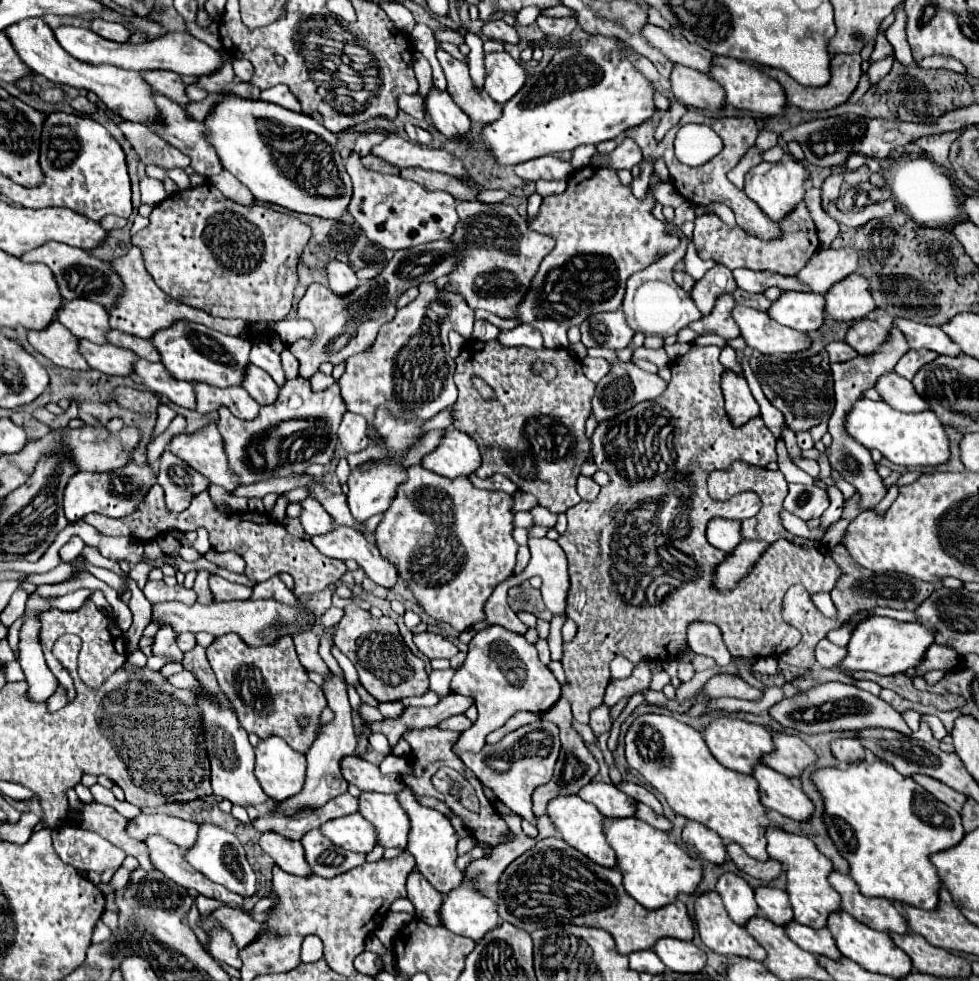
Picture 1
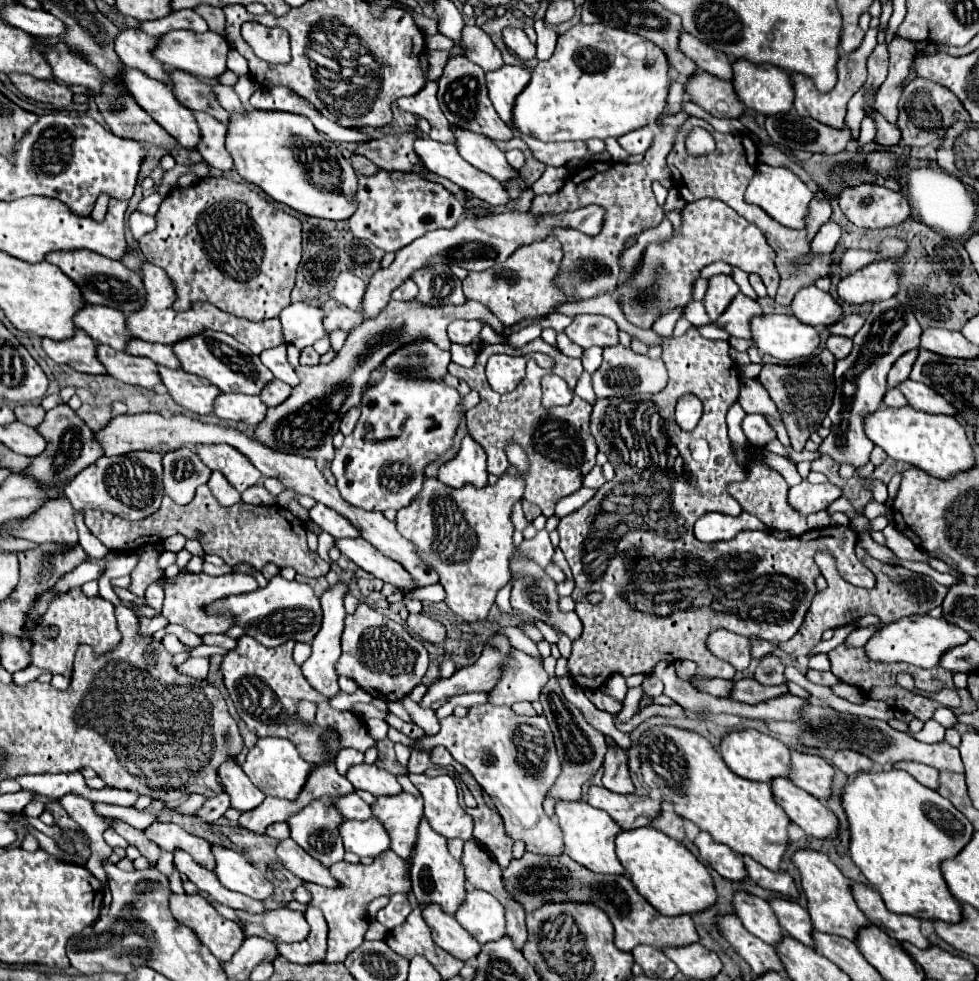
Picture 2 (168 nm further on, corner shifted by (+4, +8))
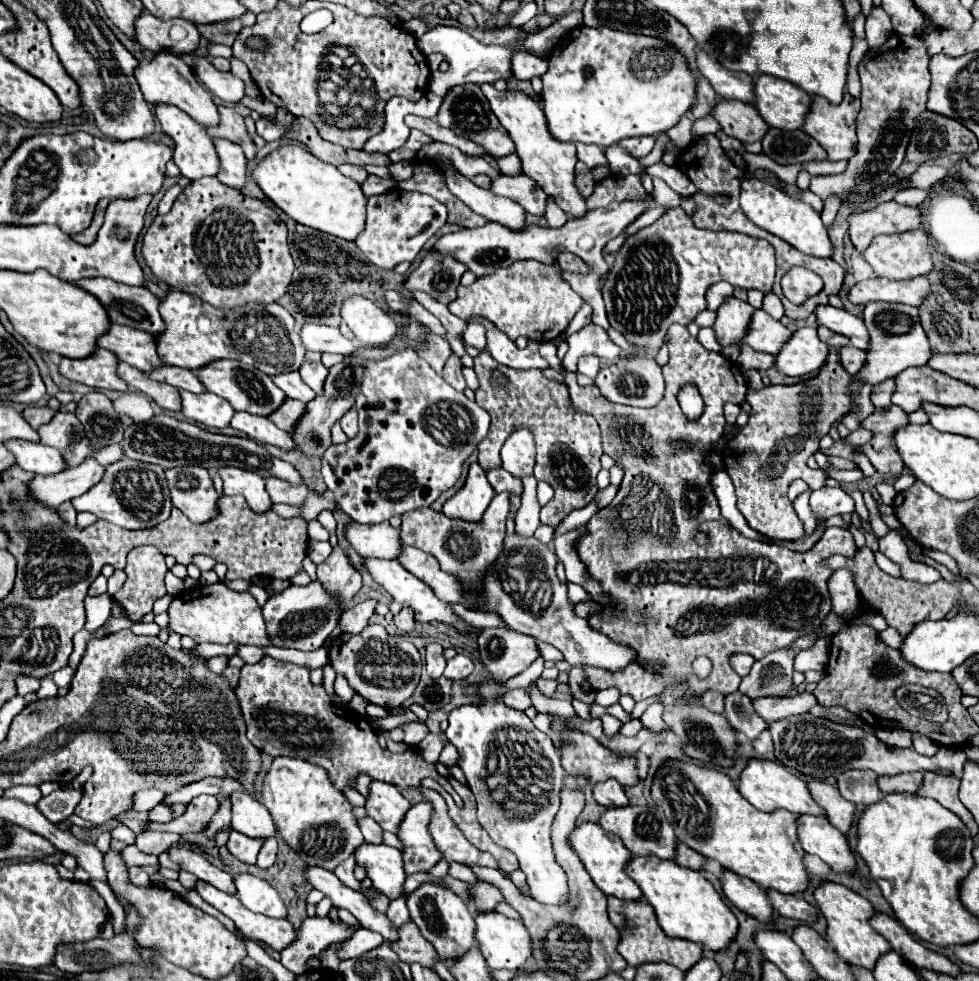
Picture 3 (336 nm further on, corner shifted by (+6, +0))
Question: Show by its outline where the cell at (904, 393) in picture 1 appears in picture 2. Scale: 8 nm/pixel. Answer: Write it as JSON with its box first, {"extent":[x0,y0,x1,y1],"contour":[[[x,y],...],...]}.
{"extent":[898,378,956,414],"contour":[[[908,378],[898,384],[898,390],[904,394],[914,410],[926,410],[932,414],[956,414],[954,406],[950,406],[944,398],[940,398],[940,394],[936,394],[934,390],[930,390],[930,386],[922,382],[914,382]]]}

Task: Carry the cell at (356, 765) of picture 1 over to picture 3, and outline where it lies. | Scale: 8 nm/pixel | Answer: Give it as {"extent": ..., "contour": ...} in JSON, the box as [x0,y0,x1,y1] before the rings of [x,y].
{"extent":[366,782,410,834],"contour":[[[372,782],[370,796],[366,800],[368,816],[374,818],[384,830],[398,834],[398,826],[404,814],[410,810],[410,802],[400,794],[400,790],[386,782]]]}

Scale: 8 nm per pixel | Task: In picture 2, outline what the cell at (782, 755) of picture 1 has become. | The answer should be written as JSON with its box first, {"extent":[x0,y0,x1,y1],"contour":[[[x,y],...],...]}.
{"extent":[790,748,834,800],"contour":[[[790,748],[790,758],[790,780],[812,796],[826,800],[830,796],[830,784],[834,776],[832,766],[822,756],[806,754],[796,748]]]}

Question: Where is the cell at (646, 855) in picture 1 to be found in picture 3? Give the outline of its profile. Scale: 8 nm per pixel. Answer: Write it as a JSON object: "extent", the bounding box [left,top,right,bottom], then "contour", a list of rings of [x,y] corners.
{"extent":[626,858,738,952],"contour":[[[634,858],[634,862],[626,866],[626,872],[640,886],[644,898],[654,906],[658,924],[666,936],[702,944],[712,952],[728,950],[730,942],[738,936],[736,916],[700,872],[680,868],[676,862],[664,862],[660,858]]]}

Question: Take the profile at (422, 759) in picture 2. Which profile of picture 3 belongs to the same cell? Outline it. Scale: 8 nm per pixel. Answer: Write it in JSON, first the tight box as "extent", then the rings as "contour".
{"extent":[236,656,463,806],"contour":[[[264,656],[258,664],[246,664],[242,668],[240,684],[236,686],[236,696],[240,700],[244,720],[248,726],[248,740],[256,748],[260,748],[262,752],[266,752],[274,758],[276,756],[294,756],[294,758],[302,758],[306,762],[324,766],[328,770],[328,776],[332,778],[332,784],[336,784],[338,790],[344,790],[348,786],[356,788],[356,778],[362,772],[368,774],[372,780],[382,780],[382,782],[394,784],[398,788],[418,788],[424,778],[434,778],[452,796],[457,805],[463,806],[462,799],[448,780],[438,774],[436,766],[426,762],[416,748],[408,748],[402,754],[394,754],[388,748],[382,748],[378,744],[378,734],[370,726],[370,722],[350,708],[332,706],[324,686],[314,686],[310,682],[308,670],[302,666],[296,666],[292,662],[274,660],[270,656]]]}

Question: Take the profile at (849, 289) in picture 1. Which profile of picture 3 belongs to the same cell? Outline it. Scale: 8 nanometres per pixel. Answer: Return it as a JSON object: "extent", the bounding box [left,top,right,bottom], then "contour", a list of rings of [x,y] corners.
{"extent":[848,276,930,306],"contour":[[[926,276],[912,278],[910,282],[904,280],[888,280],[888,278],[870,278],[858,282],[848,298],[854,304],[864,304],[864,302],[900,302],[908,306],[920,306],[928,294],[930,294],[930,282]]]}

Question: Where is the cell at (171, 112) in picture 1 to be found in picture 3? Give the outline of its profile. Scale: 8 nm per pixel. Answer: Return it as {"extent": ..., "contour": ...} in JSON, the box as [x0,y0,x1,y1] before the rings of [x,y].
{"extent":[214,138,248,190],"contour":[[[220,138],[214,140],[214,144],[220,154],[220,174],[216,178],[234,190],[242,190],[246,184],[246,172],[248,172],[248,160],[242,148]]]}

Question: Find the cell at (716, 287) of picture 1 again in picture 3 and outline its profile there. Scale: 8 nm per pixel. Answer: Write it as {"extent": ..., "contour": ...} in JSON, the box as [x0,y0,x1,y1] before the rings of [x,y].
{"extent":[714,298,754,346],"contour":[[[728,298],[718,308],[718,318],[714,322],[716,338],[722,346],[742,346],[742,338],[748,334],[750,320],[752,320],[754,308],[748,302],[742,302],[738,298]]]}

